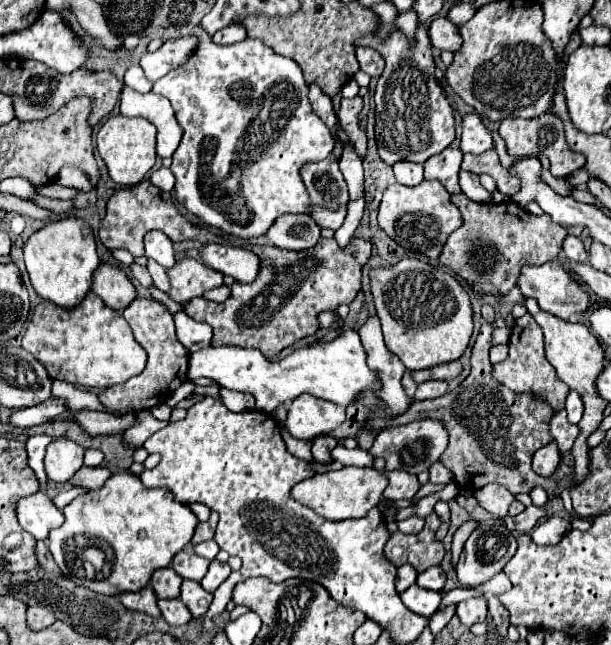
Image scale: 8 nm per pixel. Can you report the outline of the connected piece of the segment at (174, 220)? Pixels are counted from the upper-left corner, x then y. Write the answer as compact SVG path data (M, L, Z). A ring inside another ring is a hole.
M148 178L142 180L136 186L122 188L118 190L110 200L108 200L108 212L100 222L100 240L108 250L124 248L134 256L142 256L142 238L150 230L160 230L166 236L172 238L172 242L182 242L182 240L196 240L200 244L212 242L212 232L208 228L202 228L198 224L192 224L188 218L184 218L172 202L172 194L160 190L154 186Z

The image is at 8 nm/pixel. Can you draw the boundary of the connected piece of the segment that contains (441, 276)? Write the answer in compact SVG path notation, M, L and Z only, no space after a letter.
M404 258L392 268L372 268L370 286L372 286L376 316L380 318L380 324L384 330L384 342L388 350L402 360L408 372L452 362L464 354L472 336L472 328L474 328L472 306L470 306L468 292L458 284L458 280L450 272L440 270L416 258Z

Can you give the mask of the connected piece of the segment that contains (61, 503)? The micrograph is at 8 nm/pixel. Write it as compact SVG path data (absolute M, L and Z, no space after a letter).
M68 488L68 490L64 490L64 492L60 492L52 502L62 510L66 504L70 504L76 496L80 496L82 492L86 492L86 488Z

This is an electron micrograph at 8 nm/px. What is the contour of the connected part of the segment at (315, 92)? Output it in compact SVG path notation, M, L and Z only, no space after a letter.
M308 86L308 98L310 98L314 112L326 122L326 126L334 128L336 126L336 114L334 114L330 98L318 86Z

